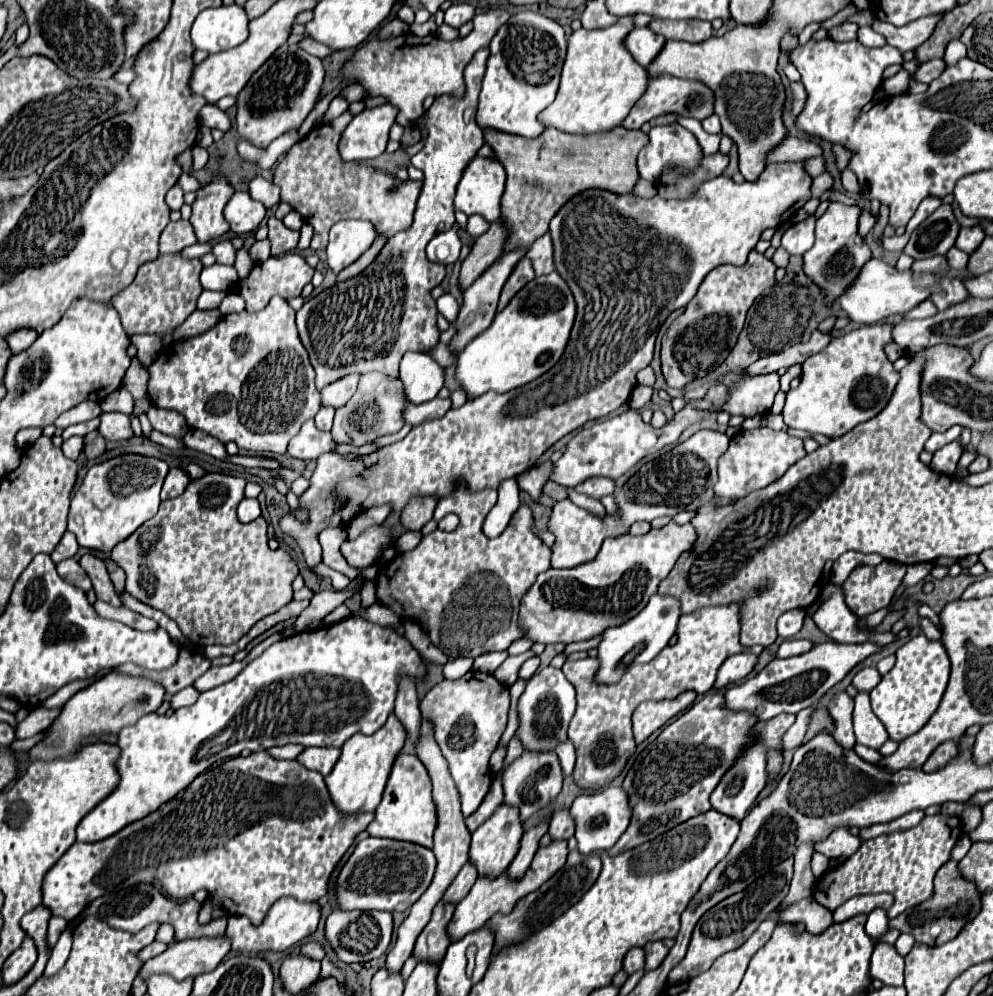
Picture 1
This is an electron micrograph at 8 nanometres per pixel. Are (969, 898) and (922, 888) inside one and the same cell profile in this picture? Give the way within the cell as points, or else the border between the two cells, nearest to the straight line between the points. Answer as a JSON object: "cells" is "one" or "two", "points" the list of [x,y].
{"cells":"two","points":[[890,920],[898,917],[903,911],[916,907],[919,903],[923,903],[923,901],[931,898],[934,893],[935,875],[950,860]]}

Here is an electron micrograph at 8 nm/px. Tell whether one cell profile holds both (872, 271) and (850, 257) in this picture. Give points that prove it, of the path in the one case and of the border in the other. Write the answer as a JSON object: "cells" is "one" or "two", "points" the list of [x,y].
{"cells":"two","points":[[835,305],[835,301],[841,296],[841,293],[846,292],[847,287],[853,284],[855,277],[858,277],[864,262],[872,258]]}

